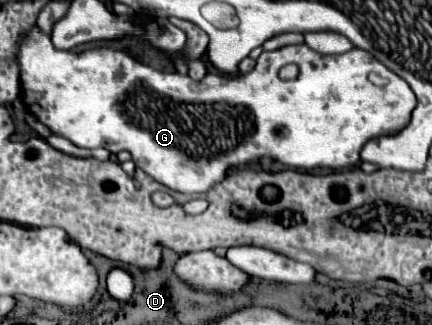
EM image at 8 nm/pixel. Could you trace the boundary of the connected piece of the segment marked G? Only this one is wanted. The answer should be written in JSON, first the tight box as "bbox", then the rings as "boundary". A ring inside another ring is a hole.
{"bbox":[16,26,416,194],"boundary":[[[32,26],[18,44],[16,62],[20,70],[20,100],[36,120],[50,128],[52,134],[60,134],[80,148],[106,148],[112,154],[126,150],[136,168],[166,188],[182,194],[208,192],[214,184],[226,178],[228,168],[264,156],[302,170],[340,170],[356,166],[358,154],[370,138],[402,130],[416,108],[412,88],[382,62],[376,62],[366,50],[356,48],[338,56],[322,56],[306,44],[286,46],[274,52],[262,52],[254,70],[248,74],[236,78],[208,74],[200,82],[194,82],[178,72],[158,72],[136,62],[126,52],[110,48],[86,50],[82,54],[56,50],[48,34],[38,26]],[[290,62],[298,64],[300,74],[298,78],[284,82],[278,78],[278,70]],[[370,74],[378,74],[386,84],[372,84],[368,78]]]}

